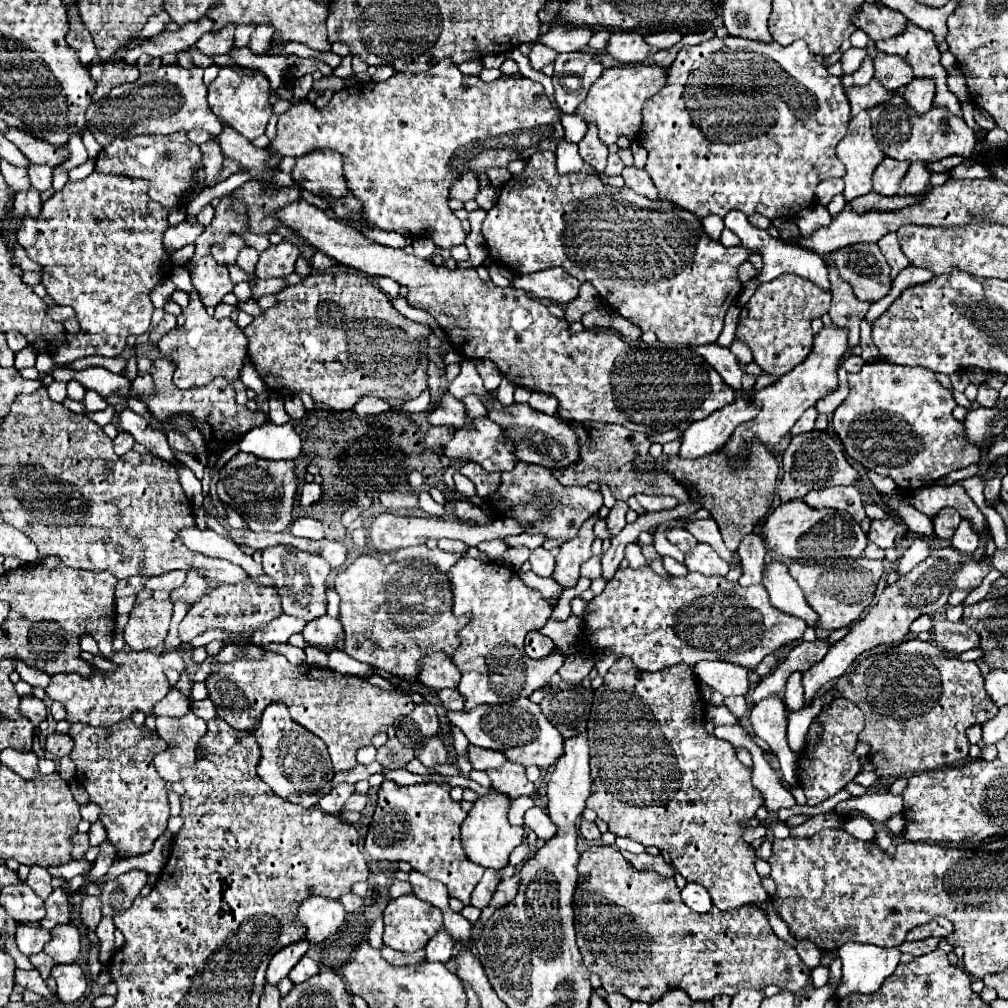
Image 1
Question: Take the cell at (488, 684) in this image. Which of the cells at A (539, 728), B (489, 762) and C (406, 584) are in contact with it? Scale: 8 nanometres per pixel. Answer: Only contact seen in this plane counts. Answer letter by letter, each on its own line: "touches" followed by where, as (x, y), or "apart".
A: touches (495, 704)
B: apart
C: touches (457, 615)

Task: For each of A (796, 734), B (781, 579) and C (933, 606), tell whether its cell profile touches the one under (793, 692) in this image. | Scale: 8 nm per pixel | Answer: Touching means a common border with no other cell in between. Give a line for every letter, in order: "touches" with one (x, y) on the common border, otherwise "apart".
A: touches (797, 711)
B: apart
C: touches (803, 691)

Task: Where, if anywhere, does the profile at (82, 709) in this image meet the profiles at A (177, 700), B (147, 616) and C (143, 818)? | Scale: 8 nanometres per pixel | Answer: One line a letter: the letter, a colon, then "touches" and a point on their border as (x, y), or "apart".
A: touches (159, 701)
B: touches (137, 649)
C: touches (101, 724)

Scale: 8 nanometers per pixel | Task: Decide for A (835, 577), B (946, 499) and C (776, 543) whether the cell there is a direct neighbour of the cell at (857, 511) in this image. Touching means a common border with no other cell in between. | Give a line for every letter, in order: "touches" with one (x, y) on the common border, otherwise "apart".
A: apart
B: apart
C: touches (832, 508)

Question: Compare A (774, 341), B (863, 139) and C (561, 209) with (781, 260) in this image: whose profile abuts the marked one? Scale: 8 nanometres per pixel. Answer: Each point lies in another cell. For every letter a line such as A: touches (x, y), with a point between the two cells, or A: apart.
A: touches (797, 275)
B: apart
C: touches (747, 247)

